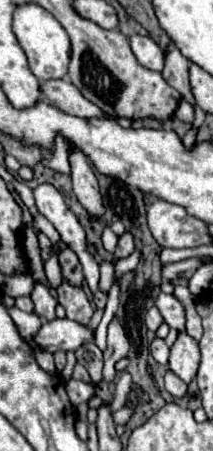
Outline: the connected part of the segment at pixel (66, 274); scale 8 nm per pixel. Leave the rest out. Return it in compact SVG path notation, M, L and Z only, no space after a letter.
M62 249L58 251L58 261L60 261L60 267L62 267L62 277L72 285L72 287L82 287L82 267L80 267L80 261L76 257L76 253L72 249Z

